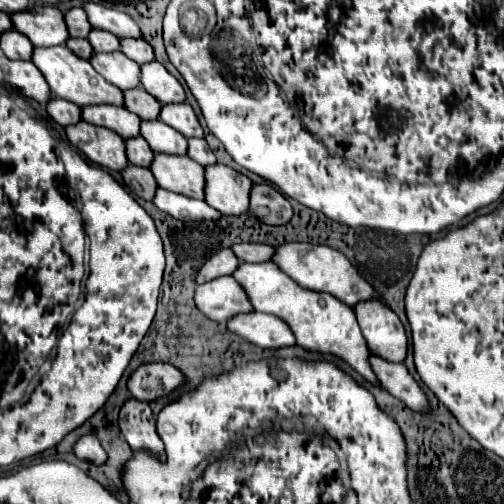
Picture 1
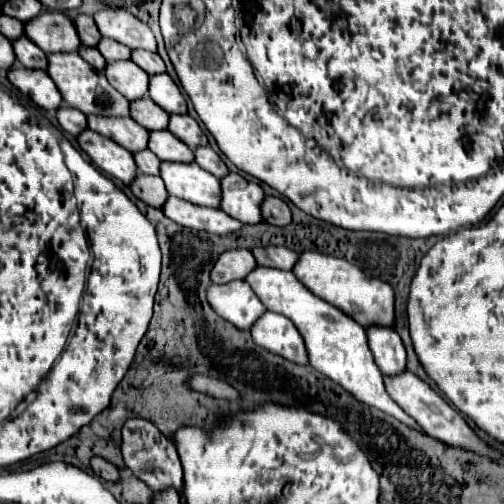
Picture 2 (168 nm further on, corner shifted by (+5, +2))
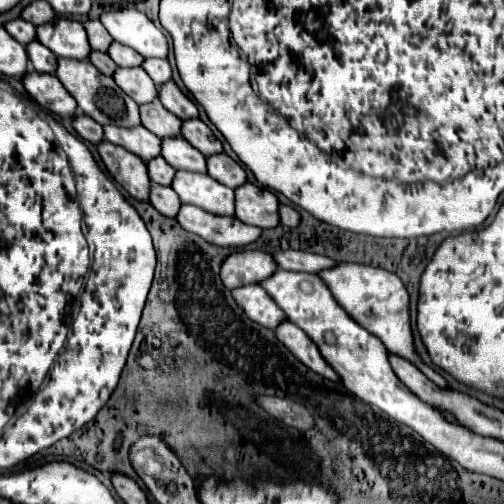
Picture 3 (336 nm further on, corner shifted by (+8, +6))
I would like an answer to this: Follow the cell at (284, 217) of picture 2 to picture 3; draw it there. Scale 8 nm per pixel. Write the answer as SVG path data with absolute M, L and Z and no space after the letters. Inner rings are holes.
M280 206L280 220L284 226L296 228L300 224L300 214L290 206Z

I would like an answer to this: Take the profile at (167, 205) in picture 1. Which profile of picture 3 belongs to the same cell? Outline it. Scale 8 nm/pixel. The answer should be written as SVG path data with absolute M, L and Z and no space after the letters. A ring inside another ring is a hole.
M182 204L176 220L184 230L194 232L204 240L212 242L214 246L224 246L224 248L242 248L246 244L256 242L262 234L260 228L248 226L238 218L206 214L204 210L188 204Z

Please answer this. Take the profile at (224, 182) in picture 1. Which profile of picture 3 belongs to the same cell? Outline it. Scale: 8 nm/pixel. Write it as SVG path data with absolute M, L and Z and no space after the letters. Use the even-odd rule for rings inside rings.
M250 182L240 186L236 190L236 218L264 230L276 228L280 224L276 194Z

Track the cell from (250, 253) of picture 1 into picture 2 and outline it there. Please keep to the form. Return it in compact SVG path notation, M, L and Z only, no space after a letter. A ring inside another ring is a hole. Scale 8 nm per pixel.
M265 246L251 250L259 266L271 266L279 270L291 270L297 262L297 254L285 246Z

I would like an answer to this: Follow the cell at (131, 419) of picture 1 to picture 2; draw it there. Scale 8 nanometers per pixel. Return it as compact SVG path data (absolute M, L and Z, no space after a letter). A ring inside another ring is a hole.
M127 418L121 430L121 452L123 452L123 460L125 466L137 476L141 478L149 488L153 490L165 490L169 486L175 486L177 490L181 490L183 486L183 470L181 470L181 462L175 450L175 444L163 436L159 432L157 426L153 426L147 418Z

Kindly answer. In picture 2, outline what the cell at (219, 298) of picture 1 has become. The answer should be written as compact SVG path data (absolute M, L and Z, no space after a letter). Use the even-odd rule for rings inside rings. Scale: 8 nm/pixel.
M245 280L211 284L207 288L207 302L217 312L217 316L241 330L249 330L253 322L265 312L265 306Z

